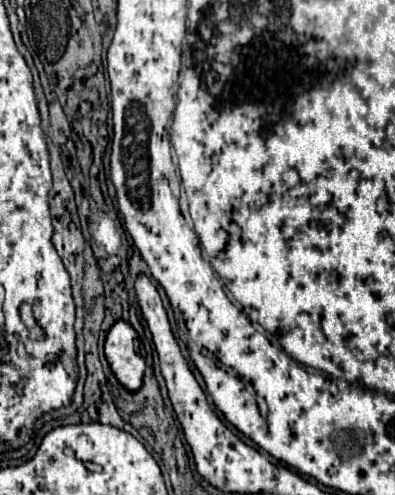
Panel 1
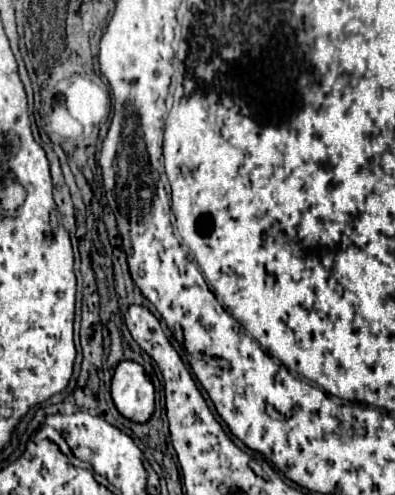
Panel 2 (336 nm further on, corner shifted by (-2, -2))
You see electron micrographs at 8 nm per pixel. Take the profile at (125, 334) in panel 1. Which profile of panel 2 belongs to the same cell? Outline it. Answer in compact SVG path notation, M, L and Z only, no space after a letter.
M123 360L117 364L111 382L111 396L117 410L125 418L133 422L147 422L155 408L153 394L153 384L145 376L141 364L133 360Z

